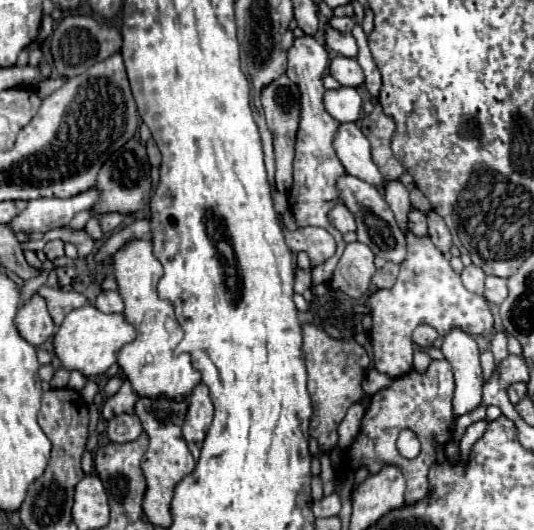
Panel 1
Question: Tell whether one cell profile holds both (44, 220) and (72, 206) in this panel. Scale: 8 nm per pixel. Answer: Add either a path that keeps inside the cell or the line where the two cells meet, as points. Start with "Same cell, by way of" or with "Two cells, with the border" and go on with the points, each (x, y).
Same cell, by way of (57, 212)

